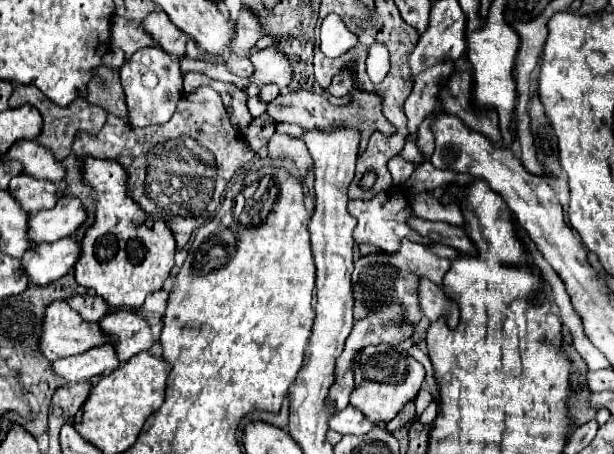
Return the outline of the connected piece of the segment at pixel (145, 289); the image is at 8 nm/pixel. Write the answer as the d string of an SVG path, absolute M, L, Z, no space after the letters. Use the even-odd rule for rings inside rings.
M81 157L83 183L97 193L97 211L93 225L81 239L81 257L75 263L79 285L95 289L111 307L141 307L151 291L161 289L169 277L175 255L175 239L163 221L153 221L125 193L127 173L117 161ZM139 241L139 249L135 249Z

